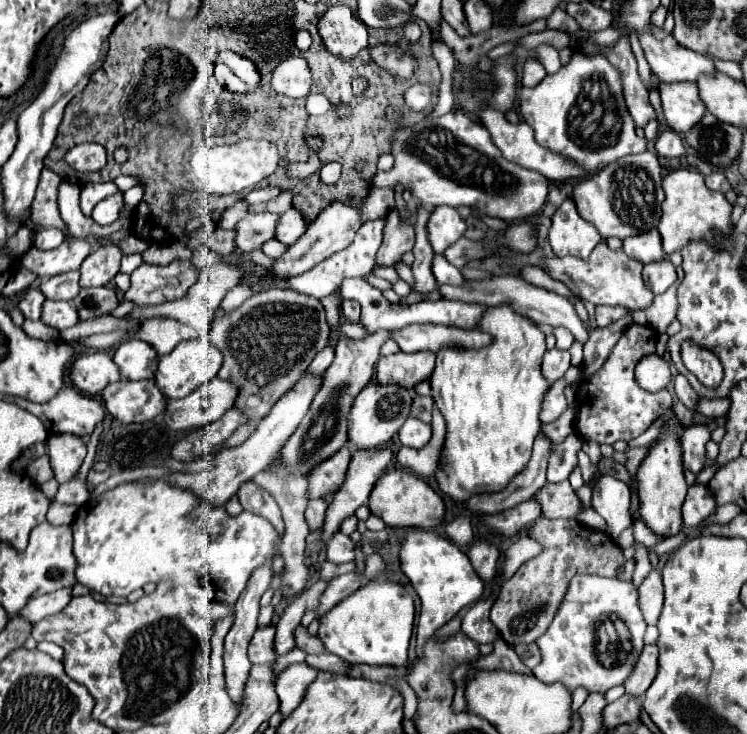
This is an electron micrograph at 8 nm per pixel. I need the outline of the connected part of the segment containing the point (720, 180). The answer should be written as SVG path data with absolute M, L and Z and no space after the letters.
M712 172L710 176L706 176L706 186L710 190L718 190L718 192L728 192L730 190L730 182L726 180L726 176L722 172Z

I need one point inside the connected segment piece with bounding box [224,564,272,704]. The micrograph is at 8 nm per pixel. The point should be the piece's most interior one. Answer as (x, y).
(246, 609)

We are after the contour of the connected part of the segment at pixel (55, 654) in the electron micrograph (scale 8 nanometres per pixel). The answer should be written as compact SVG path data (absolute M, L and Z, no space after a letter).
M42 641L39 642L37 645L37 649L40 651L46 651L48 655L50 655L52 658L62 661L64 656L64 650L60 649L62 647L52 644L52 642L48 641Z

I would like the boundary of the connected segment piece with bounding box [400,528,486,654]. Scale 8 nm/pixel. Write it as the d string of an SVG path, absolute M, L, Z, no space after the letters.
M418 528L408 530L406 538L402 540L400 562L404 574L410 578L422 602L420 620L418 620L418 640L416 640L418 642L416 654L422 654L422 644L426 642L426 636L440 630L454 616L458 616L466 606L478 602L484 594L486 584L474 572L468 556L464 556L464 552L454 542L438 536L434 530L418 530Z

